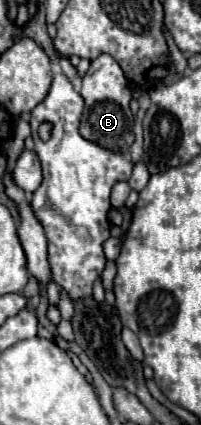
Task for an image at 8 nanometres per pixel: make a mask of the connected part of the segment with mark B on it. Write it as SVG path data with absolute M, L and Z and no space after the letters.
M98 56L96 60L90 62L90 70L82 78L82 90L80 96L84 98L84 114L80 122L80 134L114 152L128 154L130 146L134 144L134 130L132 130L132 112L130 112L130 100L132 100L132 90L124 78L122 68L112 56Z

